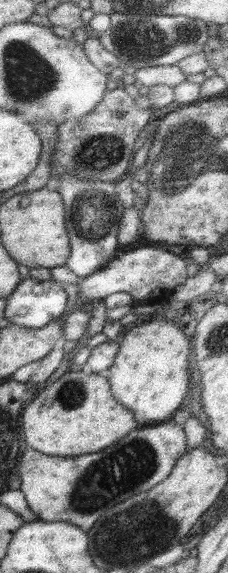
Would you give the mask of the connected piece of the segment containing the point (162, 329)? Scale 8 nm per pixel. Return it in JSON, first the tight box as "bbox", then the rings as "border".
{"bbox":[108,319,190,422],"border":[[[170,319],[145,321],[130,326],[120,340],[112,365],[108,367],[110,392],[122,406],[140,412],[136,418],[162,422],[172,416],[188,390],[190,344],[184,332]]]}

